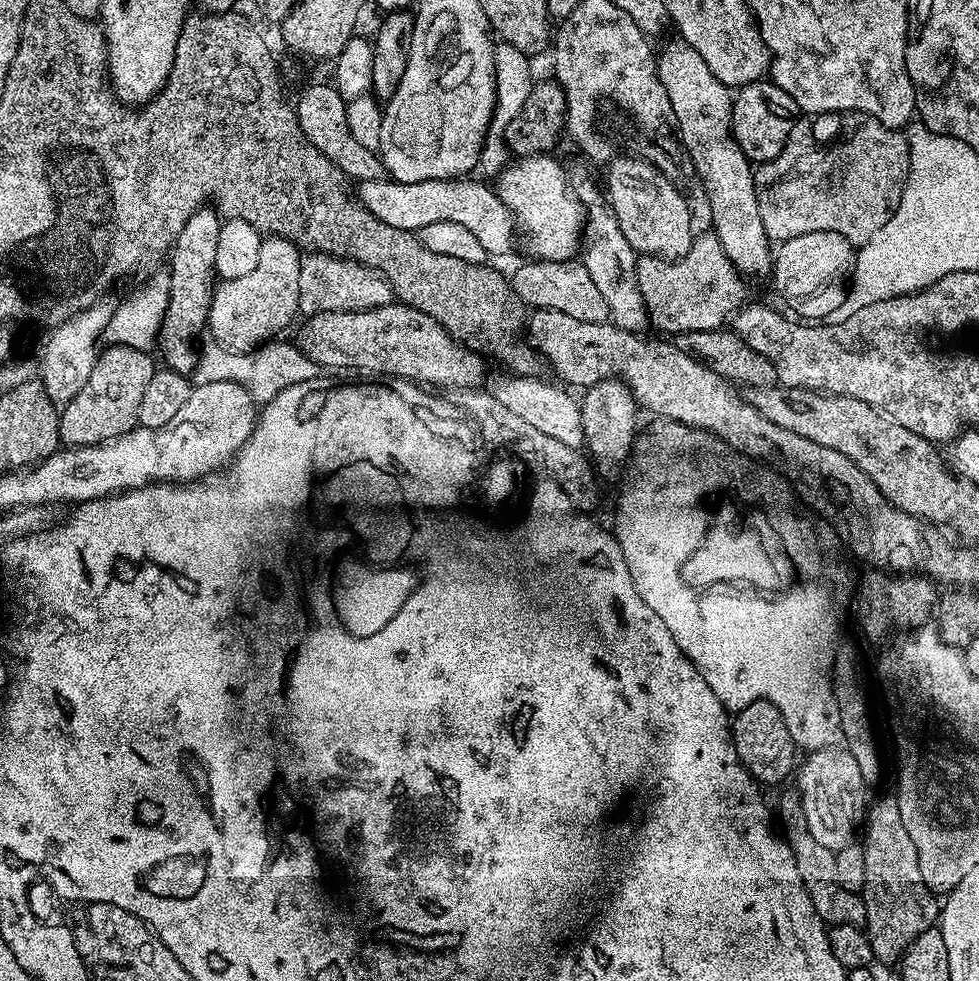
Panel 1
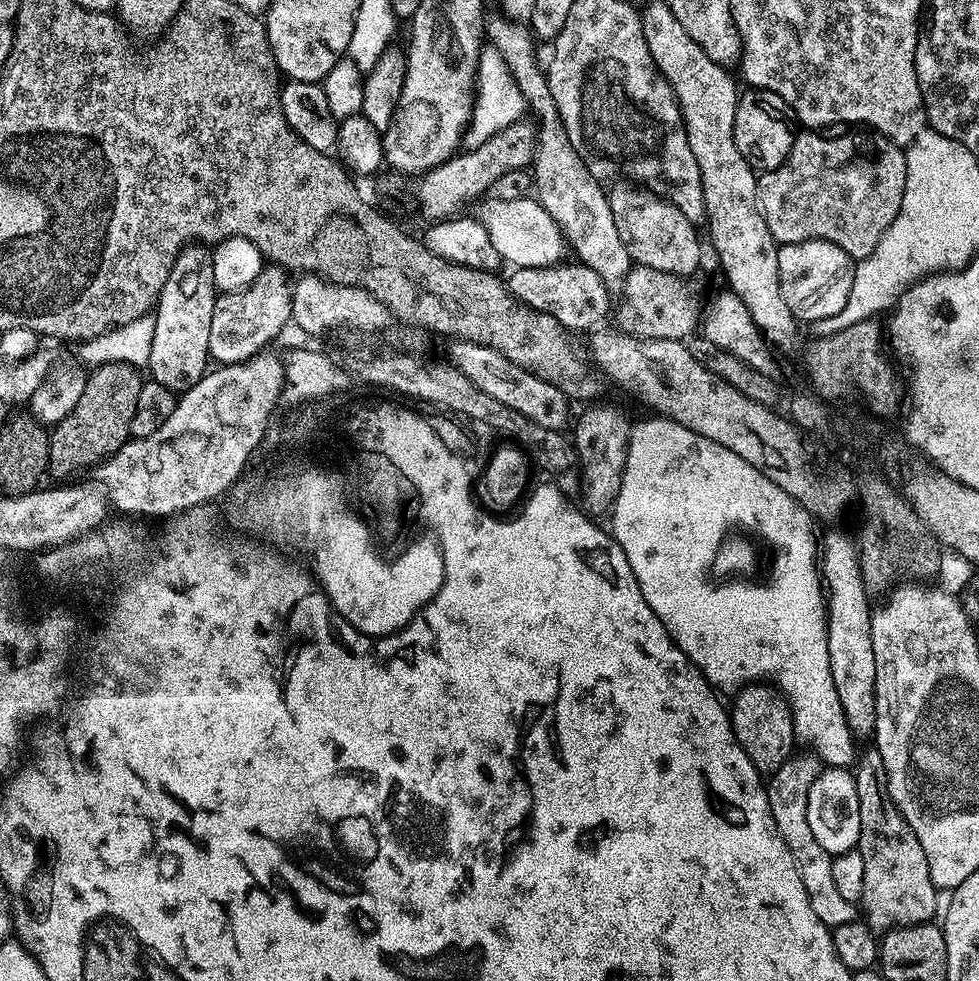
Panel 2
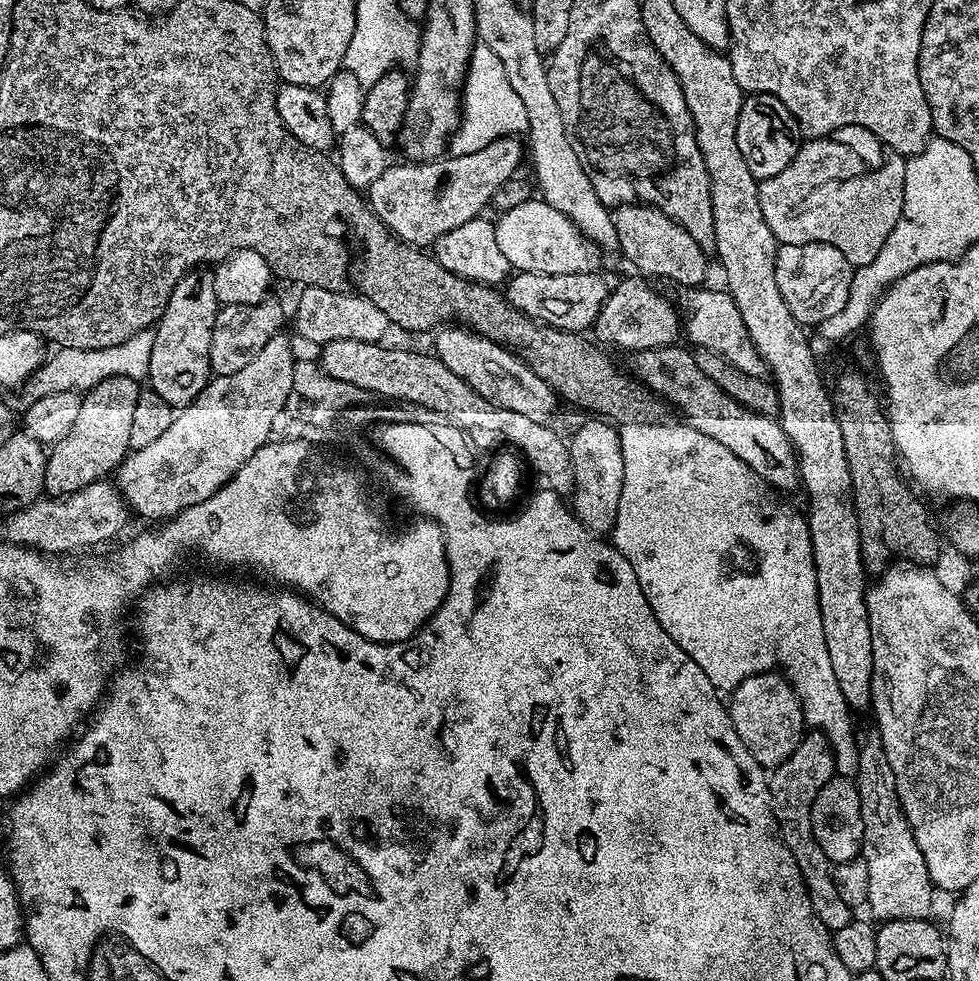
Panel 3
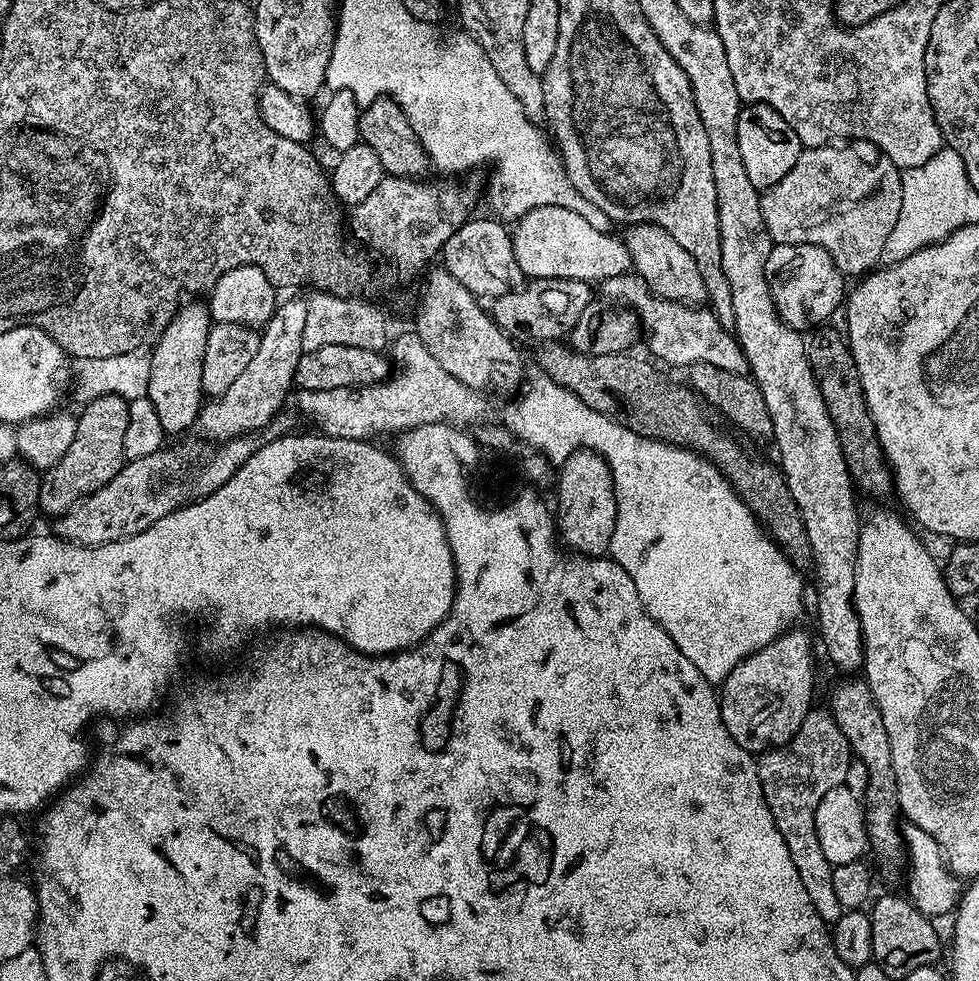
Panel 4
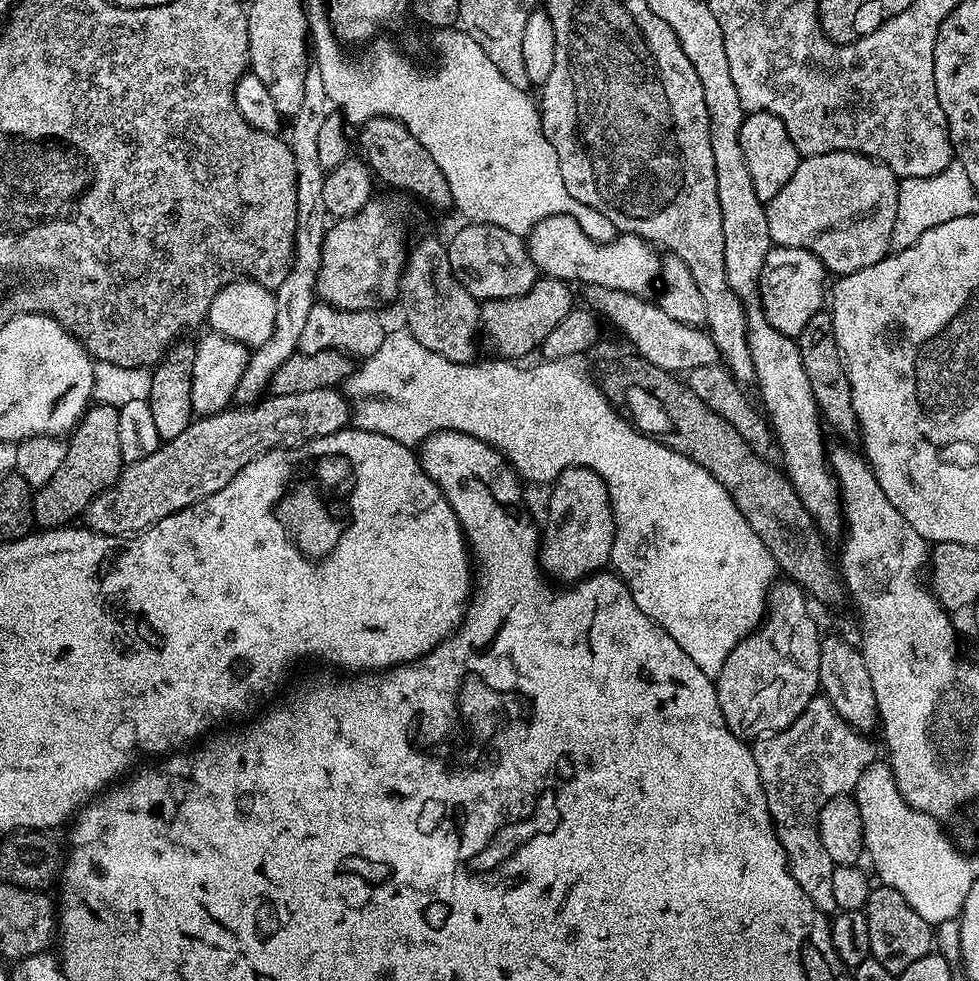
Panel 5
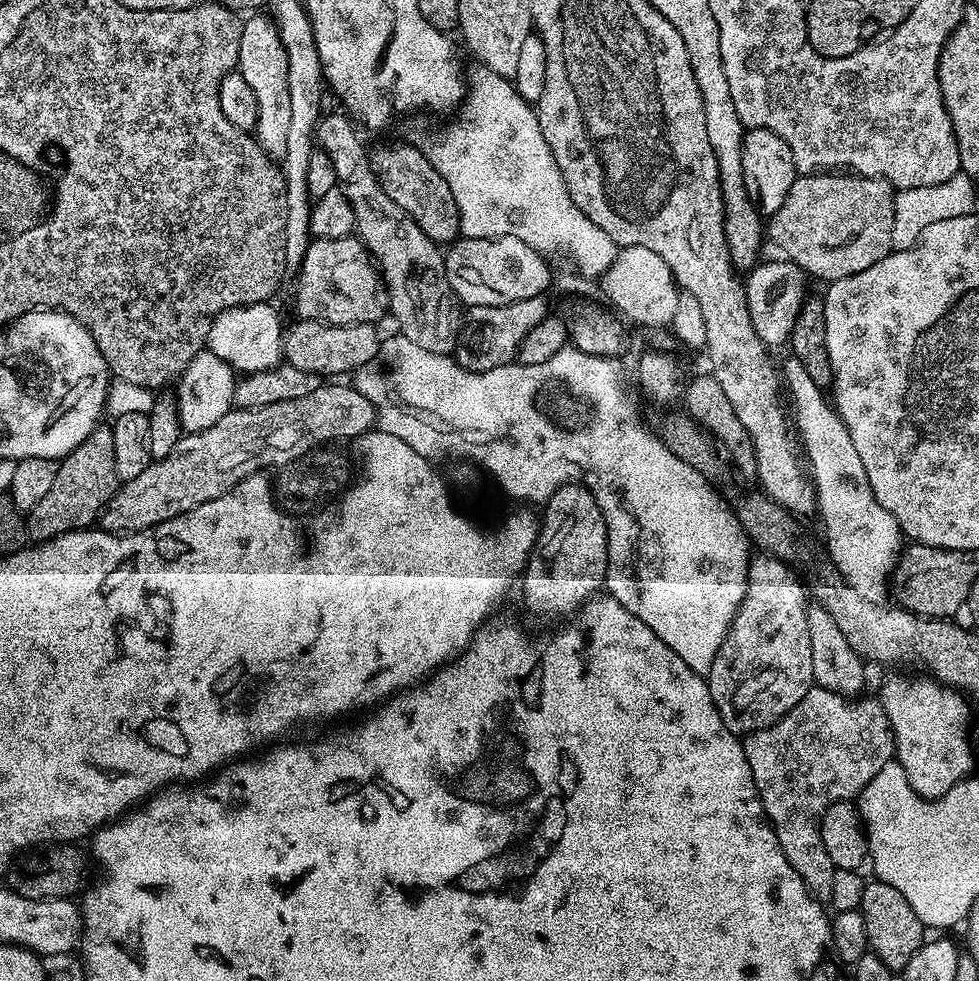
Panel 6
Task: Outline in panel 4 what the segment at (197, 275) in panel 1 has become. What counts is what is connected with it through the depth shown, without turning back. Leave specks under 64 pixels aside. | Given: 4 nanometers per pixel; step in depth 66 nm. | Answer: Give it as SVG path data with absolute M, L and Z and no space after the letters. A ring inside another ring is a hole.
M207 303L184 304L177 307L176 313L172 316L172 321L160 331L160 335L154 341L156 349L150 352L150 382L148 386L147 398L154 402L154 408L158 410L158 418L162 418L162 430L165 434L172 432L182 432L191 424L197 423L202 407L202 362L206 358L206 338L210 334L214 321L212 313L208 311Z

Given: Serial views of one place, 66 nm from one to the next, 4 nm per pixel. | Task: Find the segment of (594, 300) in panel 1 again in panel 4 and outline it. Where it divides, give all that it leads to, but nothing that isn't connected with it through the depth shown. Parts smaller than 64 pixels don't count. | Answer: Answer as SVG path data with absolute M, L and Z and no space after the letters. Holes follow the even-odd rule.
M570 278L529 279L515 291L495 297L490 304L490 315L498 327L509 333L521 332L535 342L552 342L567 333L582 318L582 310L594 303L594 288L587 280Z

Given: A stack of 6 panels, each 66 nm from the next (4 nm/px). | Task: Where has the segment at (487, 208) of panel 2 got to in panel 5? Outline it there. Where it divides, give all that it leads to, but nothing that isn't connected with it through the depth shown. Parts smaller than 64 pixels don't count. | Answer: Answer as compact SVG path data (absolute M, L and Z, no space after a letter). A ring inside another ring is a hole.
M553 218L543 220L538 227L527 233L526 243L530 258L536 267L537 273L554 280L573 282L577 280L580 286L593 284L594 286L608 286L610 290L622 290L632 296L644 296L652 288L652 283L657 283L660 275L660 260L653 245L641 236L627 234L617 235L615 240L597 242L589 238L578 226L576 220L571 218Z

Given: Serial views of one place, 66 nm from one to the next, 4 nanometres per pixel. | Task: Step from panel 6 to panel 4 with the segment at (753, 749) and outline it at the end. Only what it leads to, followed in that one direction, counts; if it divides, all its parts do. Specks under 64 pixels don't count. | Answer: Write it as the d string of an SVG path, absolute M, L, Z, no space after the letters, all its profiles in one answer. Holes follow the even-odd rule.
M828 710L809 712L790 742L763 753L758 760L762 790L770 806L770 814L774 814L778 834L782 834L786 850L790 850L790 858L794 858L798 878L802 878L802 886L806 886L806 894L810 894L814 910L818 910L829 926L836 924L846 910L834 895L834 866L826 854L822 854L822 845L818 842L816 811L818 802L822 802L829 790L839 788L847 781L844 779L848 776L848 763L853 763L853 760L852 748Z

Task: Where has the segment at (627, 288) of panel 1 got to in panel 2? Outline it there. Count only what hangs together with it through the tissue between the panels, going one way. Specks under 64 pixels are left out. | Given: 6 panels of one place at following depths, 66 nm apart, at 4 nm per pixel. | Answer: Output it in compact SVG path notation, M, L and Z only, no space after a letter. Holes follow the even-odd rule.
M503 14L489 19L486 24L486 36L491 47L497 48L507 65L514 74L514 80L518 82L518 88L522 90L525 105L529 109L537 108L544 121L538 124L538 139L536 141L536 188L538 199L554 218L554 222L560 227L569 244L577 256L577 261L594 270L602 278L609 293L617 294L623 291L623 277L632 267L629 251L625 243L619 237L617 225L614 223L614 212L611 210L609 193L599 179L587 169L585 162L579 157L578 151L570 142L570 138L564 129L564 123L560 121L558 106L550 94L548 77L542 64L536 61L536 48L529 29L521 23L509 20Z

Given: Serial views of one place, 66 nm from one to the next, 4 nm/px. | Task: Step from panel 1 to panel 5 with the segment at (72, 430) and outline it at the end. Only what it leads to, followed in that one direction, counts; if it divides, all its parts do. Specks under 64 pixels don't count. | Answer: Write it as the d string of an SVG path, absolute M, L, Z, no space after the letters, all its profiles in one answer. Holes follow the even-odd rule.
M97 402L84 413L67 441L68 449L62 466L58 466L54 478L33 495L32 519L41 529L60 530L79 521L76 519L87 513L89 502L120 479L125 462L118 442L119 418L119 407Z

